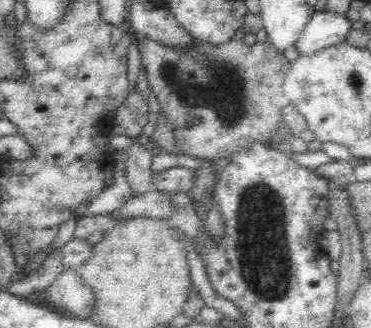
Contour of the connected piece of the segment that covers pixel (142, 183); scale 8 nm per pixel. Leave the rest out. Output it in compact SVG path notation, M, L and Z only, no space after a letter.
M133 144L123 149L125 152L125 178L130 185L132 195L143 195L154 189L151 160L154 156L142 144Z

